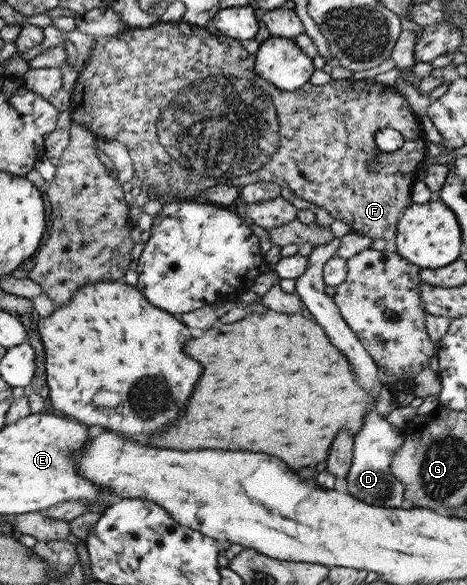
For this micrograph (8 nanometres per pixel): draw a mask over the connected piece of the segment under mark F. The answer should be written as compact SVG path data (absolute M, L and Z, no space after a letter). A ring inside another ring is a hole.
M181 20L167 23L156 21L155 24L146 28L126 28L112 36L98 37L95 40L95 46L90 48L88 60L84 62L82 70L78 73L72 94L68 102L70 122L80 128L86 128L98 140L114 140L123 144L133 162L134 176L142 181L143 189L154 188L158 196L168 194L168 196L173 196L173 199L198 201L200 192L216 185L240 188L258 181L276 183L281 188L288 188L295 197L314 205L314 209L323 208L333 217L333 220L345 222L350 232L368 237L372 241L386 240L389 245L396 232L397 220L401 217L403 210L411 204L410 192L418 179L418 171L423 168L427 153L428 141L420 126L420 117L408 108L402 96L398 96L391 86L380 84L372 79L347 79L330 80L323 86L306 83L300 89L282 91L254 73L254 56L244 49L242 42L224 35L215 37L208 27L199 27ZM383 128L391 128L402 135L404 143L400 148L392 152L382 152L376 147L374 134ZM372 161L376 161L381 168L369 170L369 164Z

